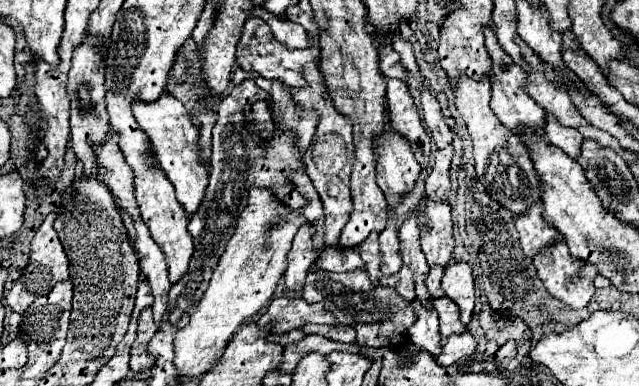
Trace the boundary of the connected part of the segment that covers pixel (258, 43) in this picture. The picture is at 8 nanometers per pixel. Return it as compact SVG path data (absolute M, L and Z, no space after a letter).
M249 17L245 27L243 27L243 37L237 45L237 63L241 65L243 71L249 73L257 73L265 79L279 79L289 87L303 87L307 85L307 81L301 75L301 67L305 63L311 63L313 59L319 57L319 47L307 47L307 49L289 49L283 43L279 43L273 33L271 27L259 19L259 17Z

